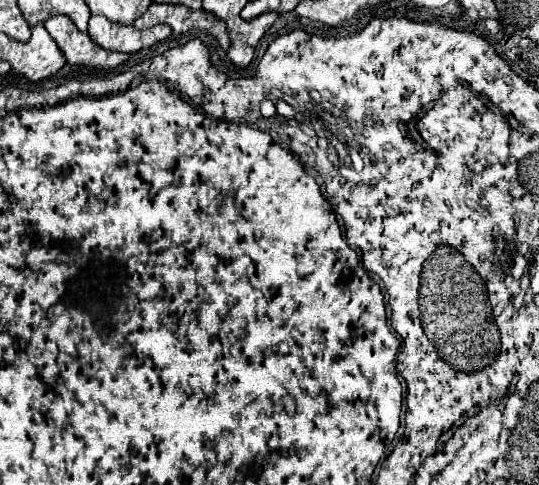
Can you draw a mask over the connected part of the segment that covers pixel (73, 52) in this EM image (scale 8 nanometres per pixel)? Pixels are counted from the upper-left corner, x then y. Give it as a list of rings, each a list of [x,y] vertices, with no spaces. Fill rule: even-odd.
[[[55,16],[53,20],[45,22],[47,32],[63,52],[66,62],[79,64],[85,68],[115,68],[123,64],[129,54],[111,52],[97,46],[87,32],[77,32],[75,24],[67,16]]]

